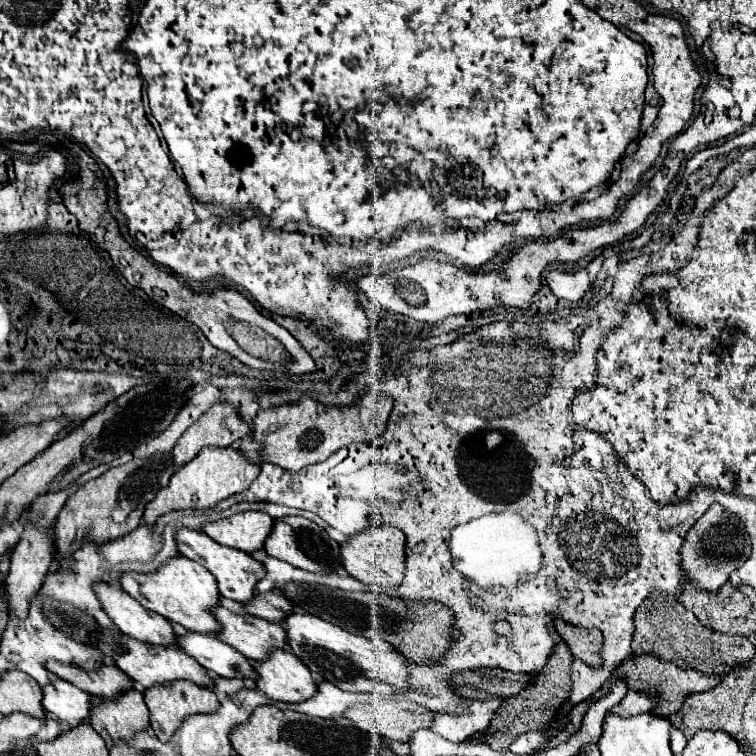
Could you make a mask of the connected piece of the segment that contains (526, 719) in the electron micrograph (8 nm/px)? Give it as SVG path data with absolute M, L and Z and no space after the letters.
M548 622L548 632L554 638L554 650L546 662L546 666L540 672L532 672L528 676L528 686L518 692L516 696L504 698L500 708L494 712L488 732L484 740L494 748L494 750L508 750L512 738L528 732L528 730L538 730L540 726L548 724L548 718L556 714L556 710L562 708L562 704L568 700L570 694L570 666L572 666L572 654L566 646L566 642L558 636L554 630L554 624Z

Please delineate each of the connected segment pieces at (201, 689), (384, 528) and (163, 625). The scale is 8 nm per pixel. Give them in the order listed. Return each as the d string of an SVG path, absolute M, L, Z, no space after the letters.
M188 680L146 688L144 690L144 702L146 702L148 710L150 710L150 728L154 730L154 734L158 736L160 742L168 742L168 738L172 738L172 734L176 732L176 726L180 726L180 722L188 714L200 714L200 712L218 710L216 692L212 688L208 688L208 686L198 686L198 684L188 682Z
M374 524L368 530L362 530L350 536L344 544L340 544L340 558L346 572L364 582L364 584L378 584L378 586L398 586L404 578L404 548L406 536L402 530L390 524Z
M94 582L92 590L100 600L102 610L124 634L156 646L176 644L174 642L176 632L172 630L168 620L160 614L152 614L150 610L144 610L144 606L140 606L140 602L124 594L124 590L120 590L118 584Z

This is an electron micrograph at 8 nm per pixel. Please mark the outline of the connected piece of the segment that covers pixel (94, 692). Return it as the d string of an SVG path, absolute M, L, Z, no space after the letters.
M48 660L44 666L58 678L72 682L74 686L88 692L90 696L116 698L120 690L132 688L132 680L114 664L104 664L92 672L82 670L80 666L58 662L58 660Z

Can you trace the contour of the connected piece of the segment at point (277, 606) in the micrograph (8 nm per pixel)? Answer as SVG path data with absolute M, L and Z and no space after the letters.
M256 592L250 602L242 604L242 608L248 614L254 614L258 618L282 622L286 618L286 612L290 612L290 602L282 594L274 594L274 592L260 594L260 592Z

